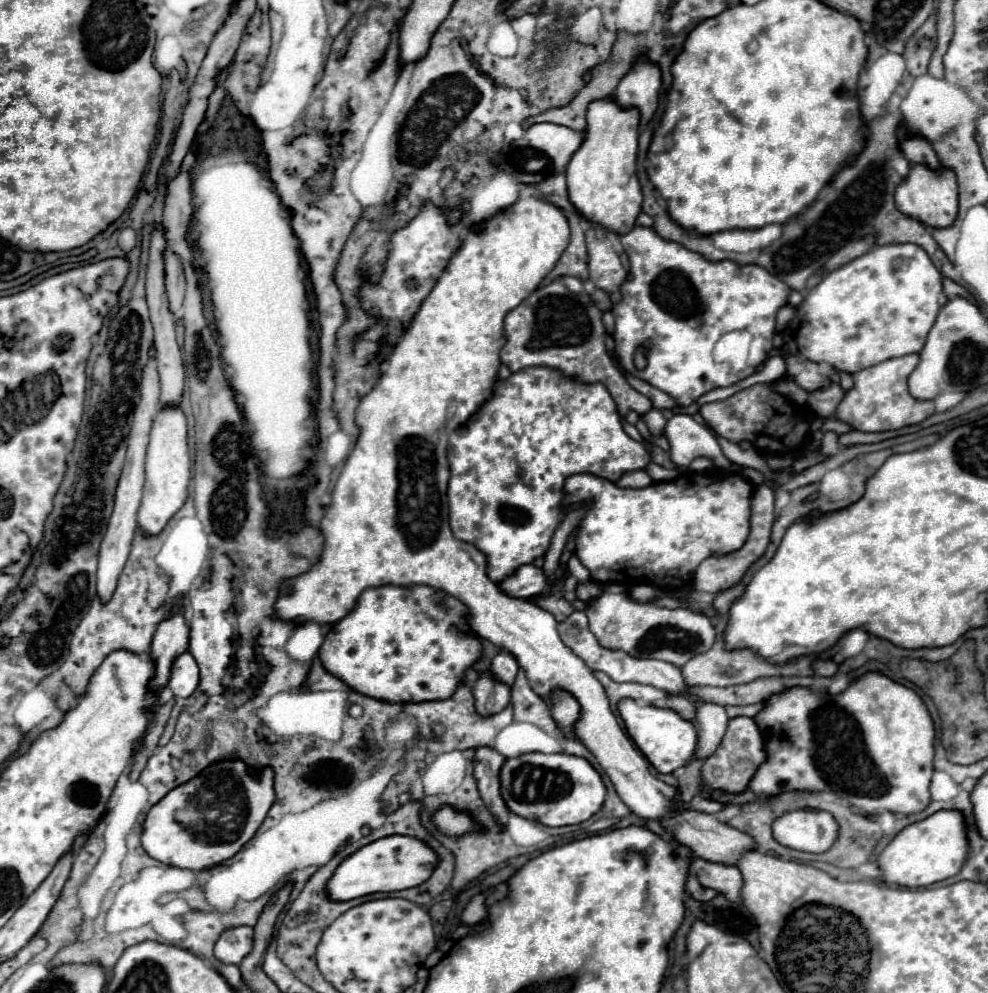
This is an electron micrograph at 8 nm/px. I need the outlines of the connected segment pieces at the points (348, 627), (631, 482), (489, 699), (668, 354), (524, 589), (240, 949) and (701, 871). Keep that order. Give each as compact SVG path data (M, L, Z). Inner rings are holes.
M384 585L366 589L358 597L354 611L338 621L326 635L318 655L326 671L366 697L386 703L422 703L450 699L460 687L466 671L482 657L482 643L468 623L468 607L456 597L426 585Z
M640 469L640 471L632 471L632 473L626 473L626 475L622 475L622 477L616 481L618 487L630 487L630 489L646 487L646 485L650 485L650 483L652 483L652 479L648 477L648 473L646 473L644 469Z
M490 673L480 675L474 683L474 699L476 699L476 713L482 717L490 717L500 713L510 703L510 687L496 683Z
M634 227L630 233L620 235L620 243L624 245L628 257L632 257L632 279L628 279L622 287L622 301L614 305L612 315L616 319L614 329L614 341L616 341L616 353L626 371L630 371L634 377L644 379L646 383L658 387L660 391L668 393L672 399L676 399L678 405L690 405L700 395L716 389L716 387L730 387L748 375L754 373L758 365L762 365L768 359L768 353L774 349L772 339L776 333L776 311L788 303L790 287L782 283L778 277L770 275L766 269L758 265L738 265L734 261L708 261L700 253L688 251L680 243L662 239L654 229L648 227ZM746 329L752 333L752 345L750 345L750 365L744 371L732 371L726 363L714 361L714 345L724 333ZM648 343L648 365L642 371L636 371L634 367L634 351L638 345Z
M526 565L520 567L514 575L510 575L510 579L506 579L506 583L500 583L500 589L506 591L512 597L534 597L540 595L548 589L550 581L544 573L544 569L538 569L536 565Z
M234 927L224 931L214 947L216 959L230 965L240 963L252 951L252 937L254 937L252 927Z
M694 859L690 865L690 871L698 877L698 881L704 887L716 889L732 903L740 903L742 873L738 871L738 867L726 867L726 865L710 863L704 859Z

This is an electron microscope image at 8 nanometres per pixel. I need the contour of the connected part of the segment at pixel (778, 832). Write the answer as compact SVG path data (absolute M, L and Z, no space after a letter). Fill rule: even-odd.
M804 809L778 817L772 825L774 839L790 849L824 853L838 839L838 823L826 811Z

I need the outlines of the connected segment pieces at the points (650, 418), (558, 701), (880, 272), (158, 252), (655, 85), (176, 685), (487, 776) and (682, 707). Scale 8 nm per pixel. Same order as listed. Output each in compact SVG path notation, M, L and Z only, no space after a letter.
M658 409L648 411L646 415L642 415L642 419L646 421L646 425L648 425L648 429L650 429L650 433L652 433L654 437L660 437L660 435L662 435L664 425L666 425L666 419L662 417L662 413L660 413Z
M554 691L552 697L550 697L550 703L552 703L552 707L550 707L552 717L560 725L560 729L562 731L572 731L574 723L580 717L578 701L566 691Z
M910 243L874 247L852 263L828 273L814 291L804 297L802 305L796 307L794 323L782 333L784 347L792 355L804 355L814 363L828 363L836 371L852 375L894 357L920 353L928 331L936 323L942 299L942 275L922 247Z
M158 227L152 233L150 241L150 263L146 271L146 297L148 297L148 307L150 307L150 321L154 325L154 347L156 347L156 365L160 373L160 385L162 385L162 395L160 395L160 405L178 405L182 399L182 389L184 389L184 363L182 363L182 353L176 343L176 333L174 333L174 317L168 307L168 295L164 287L164 263L162 263L162 253L164 253L166 241L162 235L162 227Z
M638 59L638 67L618 83L614 99L622 109L638 109L640 123L648 125L656 107L658 107L658 89L660 89L660 71L658 67L650 67L646 59Z
M188 651L182 653L174 661L172 671L170 671L168 687L172 689L174 697L178 697L178 699L190 697L194 693L194 689L198 687L198 665Z
M478 747L474 755L474 777L478 781L478 791L490 813L496 817L498 825L508 825L508 807L500 795L500 771L504 757L492 747Z
M670 695L670 697L666 699L666 705L668 705L670 709L674 709L676 713L680 713L684 719L694 721L696 711L694 711L694 705L692 705L686 697L682 697L682 695Z

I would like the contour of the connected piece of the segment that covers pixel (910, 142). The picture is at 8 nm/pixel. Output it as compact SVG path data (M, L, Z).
M912 137L902 143L902 153L912 165L926 165L930 169L940 169L940 161L936 157L936 151L932 145L922 137Z

